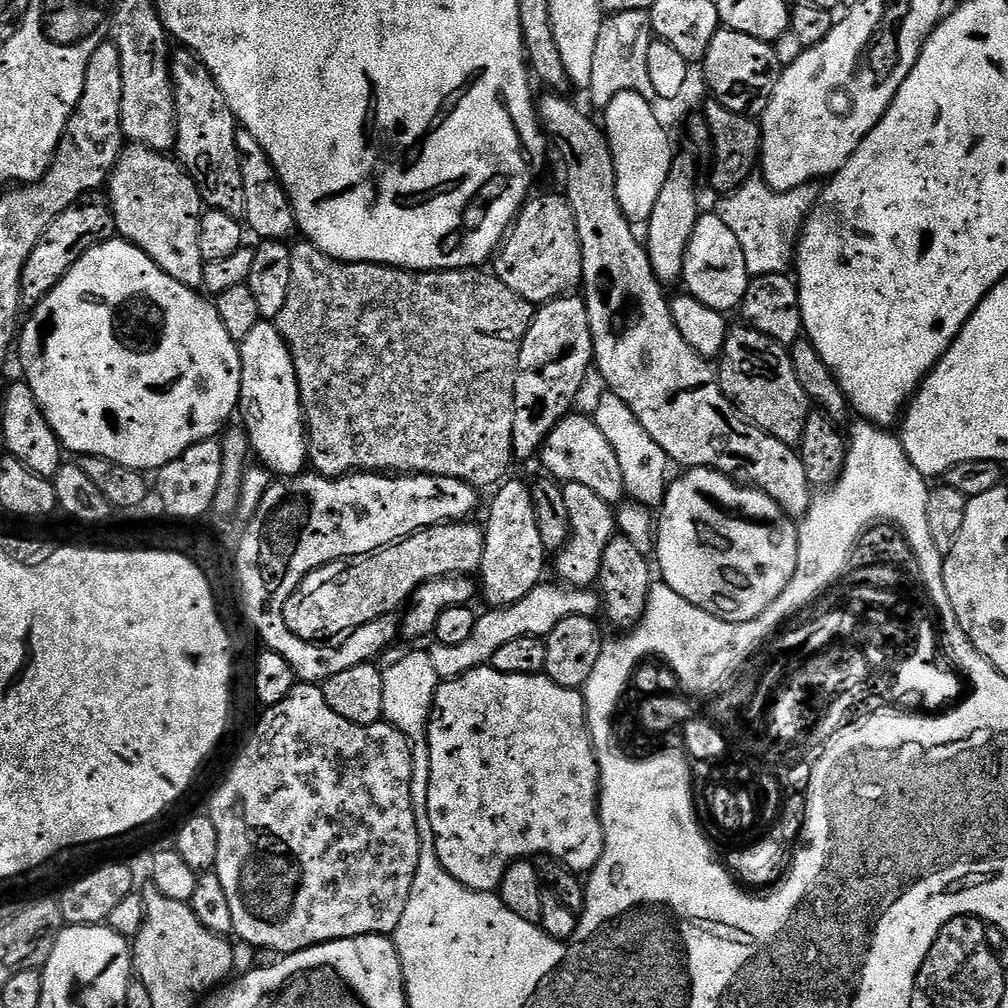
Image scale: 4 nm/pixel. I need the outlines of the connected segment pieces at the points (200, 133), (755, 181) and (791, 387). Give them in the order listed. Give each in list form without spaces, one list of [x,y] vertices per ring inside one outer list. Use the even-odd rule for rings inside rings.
[[[180,50],[170,60],[172,74],[172,93],[176,103],[176,142],[174,156],[185,172],[196,181],[196,189],[200,191],[200,199],[211,211],[225,212],[237,218],[244,214],[244,191],[240,174],[240,160],[236,155],[236,134],[238,121],[230,110],[222,90],[214,82],[214,78],[206,70],[203,62],[197,60],[191,52]]]
[[[754,174],[743,183],[736,192],[727,193],[720,198],[716,214],[722,218],[722,222],[733,231],[738,238],[739,245],[742,246],[746,256],[746,266],[749,275],[761,276],[762,274],[787,273],[795,263],[796,245],[799,244],[799,237],[804,228],[804,223],[809,214],[816,208],[817,202],[823,192],[821,181],[804,183],[795,187],[792,191],[774,191],[765,182],[763,175]]]
[[[739,327],[729,331],[718,357],[720,388],[744,419],[784,444],[799,445],[802,430],[806,430],[810,401],[798,382],[789,349],[758,330]]]

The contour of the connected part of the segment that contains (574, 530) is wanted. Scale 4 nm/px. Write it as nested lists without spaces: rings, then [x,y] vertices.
[[[564,484],[564,510],[568,513],[568,542],[560,549],[556,560],[556,572],[563,583],[573,588],[592,588],[600,579],[602,556],[606,546],[610,546],[613,536],[617,535],[616,512],[594,490],[577,484]]]

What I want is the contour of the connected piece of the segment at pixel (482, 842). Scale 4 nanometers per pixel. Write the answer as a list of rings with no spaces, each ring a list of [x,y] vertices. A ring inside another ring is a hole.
[[[491,666],[475,668],[458,678],[441,682],[436,688],[432,713],[428,719],[428,745],[430,830],[434,830],[434,846],[442,866],[455,880],[462,882],[462,886],[475,892],[496,892],[510,865],[538,856],[552,856],[562,860],[568,869],[577,874],[587,874],[594,866],[598,866],[598,858],[602,858],[604,849],[604,827],[600,821],[600,763],[596,760],[596,747],[592,745],[592,734],[588,729],[588,710],[583,695],[577,689],[558,686],[543,674],[519,676],[502,674]]]

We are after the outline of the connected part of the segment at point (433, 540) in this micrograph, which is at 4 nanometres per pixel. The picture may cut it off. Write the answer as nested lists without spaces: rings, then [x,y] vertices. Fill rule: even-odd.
[[[453,522],[423,528],[405,540],[397,540],[363,557],[348,566],[353,568],[346,569],[341,576],[310,589],[308,593],[296,592],[284,607],[290,634],[313,642],[332,642],[343,632],[364,628],[379,616],[407,605],[412,595],[426,582],[443,576],[479,573],[484,553],[484,530],[479,523],[472,523]]]

